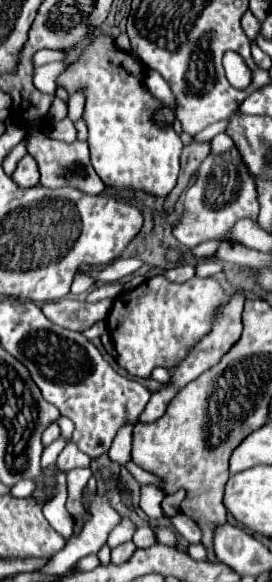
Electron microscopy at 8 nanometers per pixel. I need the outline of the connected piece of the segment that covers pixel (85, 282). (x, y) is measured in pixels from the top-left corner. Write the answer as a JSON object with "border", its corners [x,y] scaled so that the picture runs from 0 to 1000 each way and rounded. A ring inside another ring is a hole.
{"border":[[[279,467],[272,485],[265,485],[265,498],[257,498],[257,505],[294,509],[294,505],[309,505],[331,491],[346,491],[346,481],[338,481],[331,474],[309,474],[301,467]]]}

